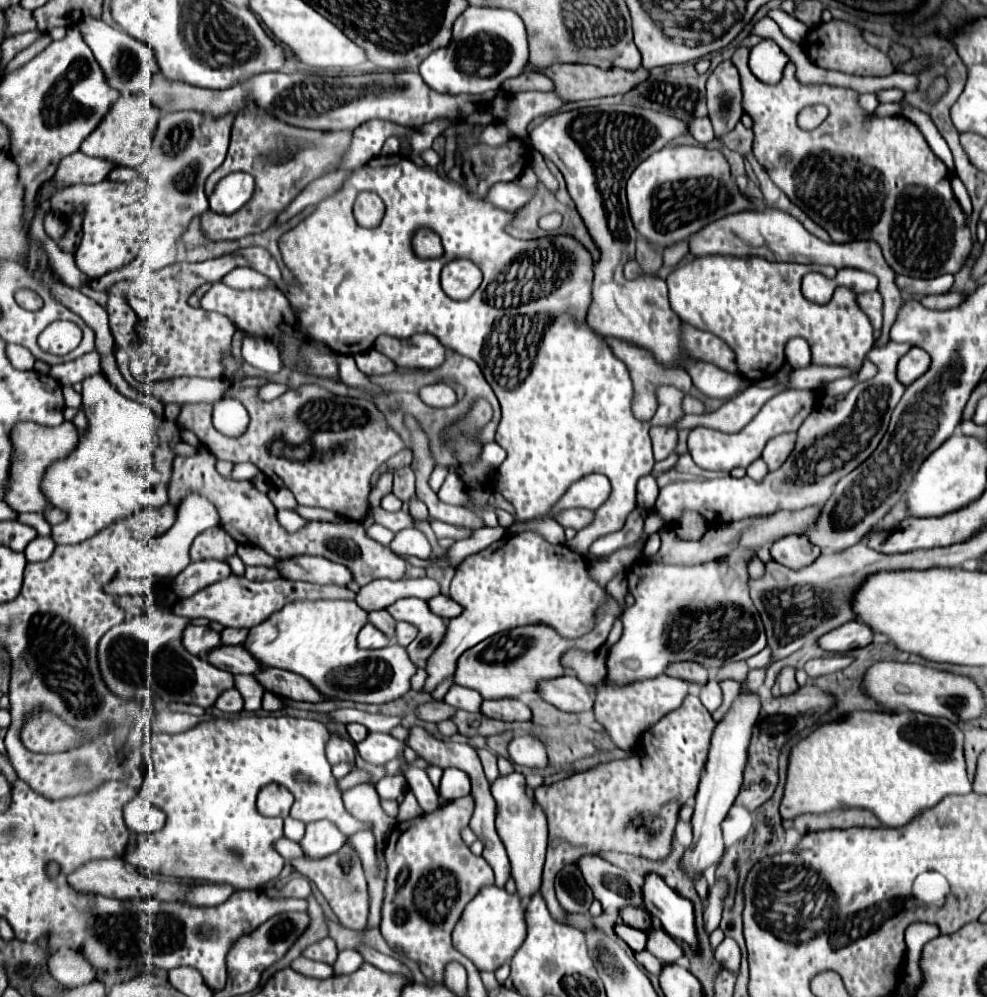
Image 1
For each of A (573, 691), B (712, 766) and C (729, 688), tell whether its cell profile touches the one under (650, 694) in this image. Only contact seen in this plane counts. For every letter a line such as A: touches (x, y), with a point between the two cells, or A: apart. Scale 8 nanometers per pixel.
A: touches (592, 699)
B: apart
C: apart

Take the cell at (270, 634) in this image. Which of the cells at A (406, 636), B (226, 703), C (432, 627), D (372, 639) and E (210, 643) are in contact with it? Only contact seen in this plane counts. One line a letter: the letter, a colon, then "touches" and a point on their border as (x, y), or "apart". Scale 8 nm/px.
A: touches (399, 644)
B: apart
C: touches (410, 658)
D: touches (367, 649)
E: apart

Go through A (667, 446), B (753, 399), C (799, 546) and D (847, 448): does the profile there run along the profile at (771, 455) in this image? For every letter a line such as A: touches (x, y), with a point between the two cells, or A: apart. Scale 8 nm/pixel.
A: apart
B: apart
C: apart
D: touches (789, 454)

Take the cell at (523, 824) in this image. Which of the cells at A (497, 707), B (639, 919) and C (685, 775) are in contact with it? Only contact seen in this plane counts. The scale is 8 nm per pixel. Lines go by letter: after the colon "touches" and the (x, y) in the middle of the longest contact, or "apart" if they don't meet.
A: apart
B: apart
C: touches (547, 837)

